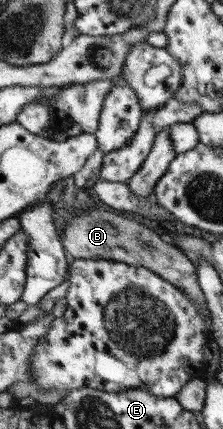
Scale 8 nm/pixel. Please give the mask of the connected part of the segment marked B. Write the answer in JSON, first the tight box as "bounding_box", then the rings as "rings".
{"bounding_box":[63,203,207,313],"rings":[[[102,203],[90,210],[78,212],[65,228],[63,244],[74,259],[112,259],[128,265],[147,267],[154,273],[173,283],[186,297],[189,297],[199,313],[207,313],[205,299],[197,282],[195,265],[164,235],[158,235],[145,227],[140,218],[124,218],[118,211]]]}

